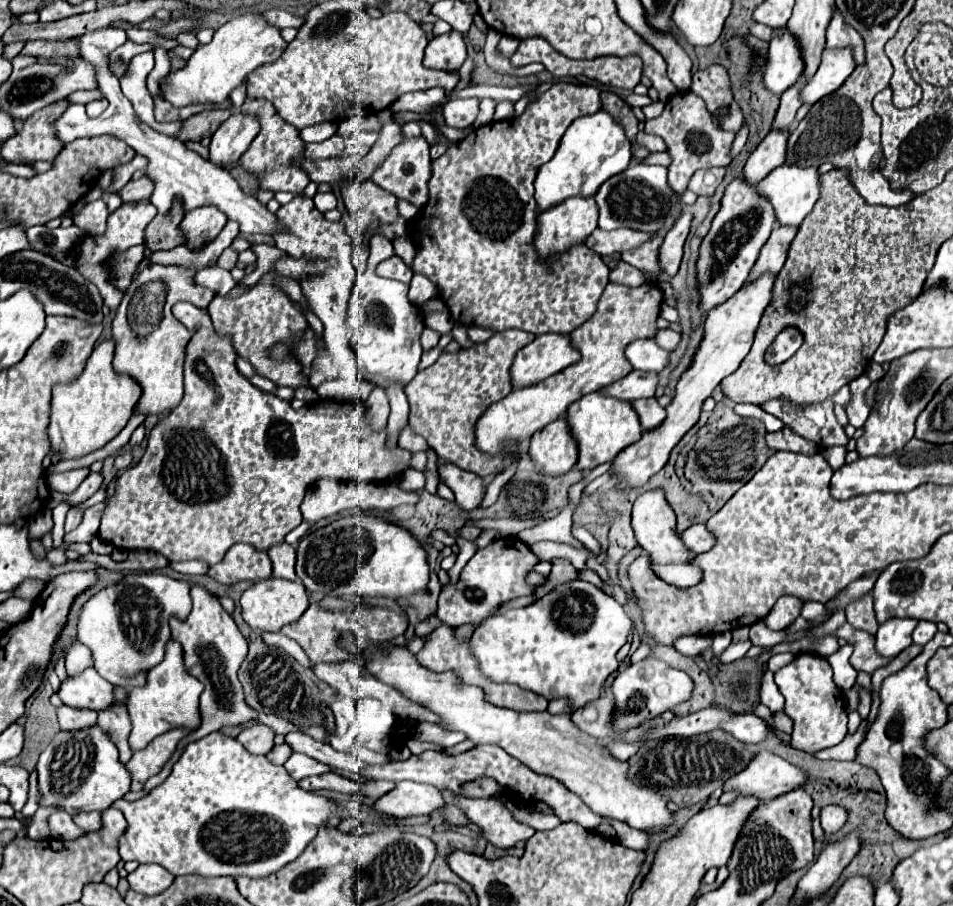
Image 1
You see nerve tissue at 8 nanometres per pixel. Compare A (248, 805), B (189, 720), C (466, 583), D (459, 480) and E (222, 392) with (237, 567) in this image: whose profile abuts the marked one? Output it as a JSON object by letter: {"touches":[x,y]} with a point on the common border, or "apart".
{"A":"apart","B":"apart","C":"apart","D":"apart","E":{"touches":[235,544]}}

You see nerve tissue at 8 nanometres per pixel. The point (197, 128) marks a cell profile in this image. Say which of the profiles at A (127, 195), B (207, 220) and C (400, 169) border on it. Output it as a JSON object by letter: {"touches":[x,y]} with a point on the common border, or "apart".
{"A":"apart","B":"apart","C":"apart"}

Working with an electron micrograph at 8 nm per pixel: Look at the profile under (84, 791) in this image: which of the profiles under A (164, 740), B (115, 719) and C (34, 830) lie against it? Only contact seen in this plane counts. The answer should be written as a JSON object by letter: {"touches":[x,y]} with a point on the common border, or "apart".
{"A":{"touches":[128,776]},"B":{"touches":[112,743]},"C":{"touches":[50,806]}}

